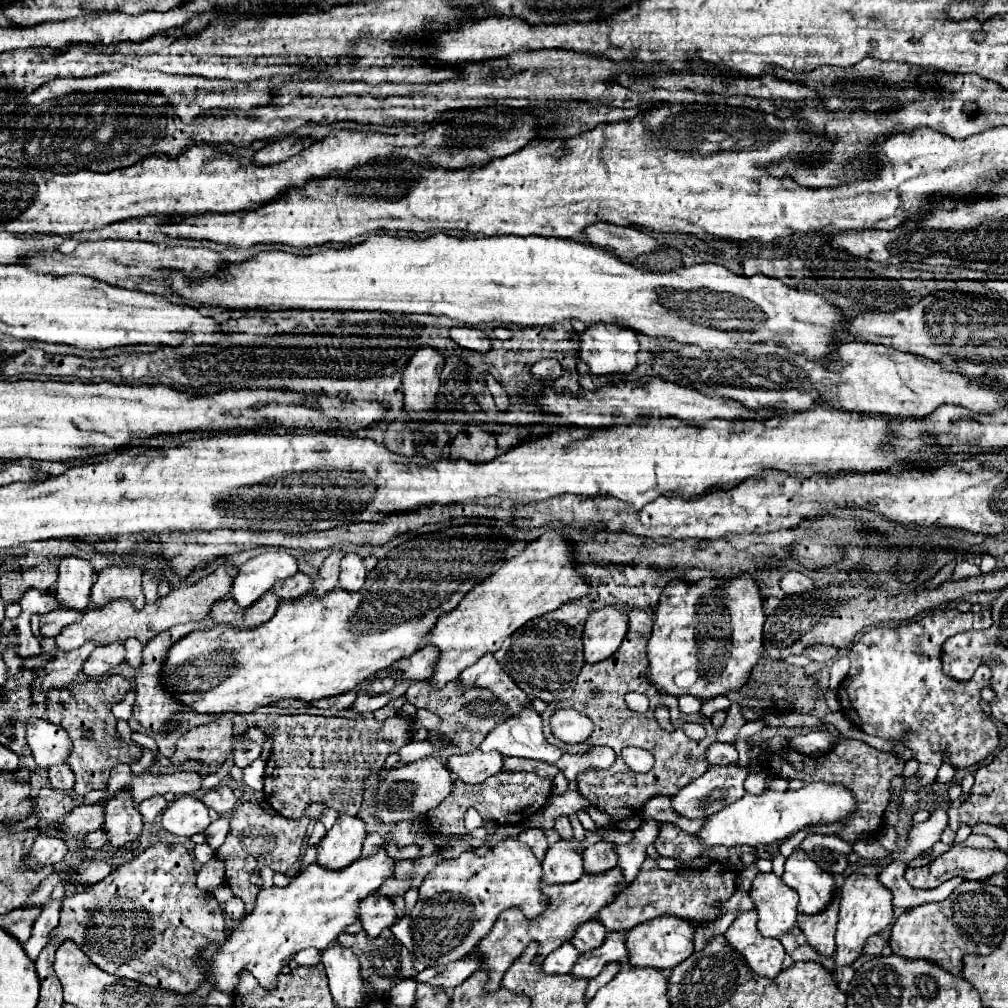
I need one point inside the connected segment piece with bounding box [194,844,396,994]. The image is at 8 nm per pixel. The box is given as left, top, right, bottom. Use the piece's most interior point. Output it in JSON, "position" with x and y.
{"position":[309,913]}

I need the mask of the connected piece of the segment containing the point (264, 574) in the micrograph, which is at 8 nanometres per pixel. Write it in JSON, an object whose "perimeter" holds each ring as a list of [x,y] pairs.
{"perimeter":[[[268,550],[238,566],[230,596],[240,608],[250,608],[268,590],[272,590],[278,580],[286,580],[296,572],[296,558],[288,556],[282,550]]]}

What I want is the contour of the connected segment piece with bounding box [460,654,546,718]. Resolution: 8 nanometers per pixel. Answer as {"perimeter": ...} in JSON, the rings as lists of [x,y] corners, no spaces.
{"perimeter":[[[486,654],[476,664],[468,666],[460,674],[462,688],[488,688],[496,700],[504,706],[504,718],[520,714],[522,708],[532,708],[536,712],[546,710],[546,702],[538,698],[528,698],[514,682],[504,674],[500,664],[494,660],[492,654]]]}

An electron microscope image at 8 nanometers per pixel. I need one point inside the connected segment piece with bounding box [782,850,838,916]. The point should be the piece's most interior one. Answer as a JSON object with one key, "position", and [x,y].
{"position":[816,888]}

